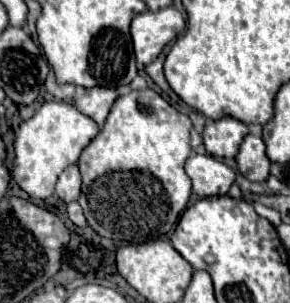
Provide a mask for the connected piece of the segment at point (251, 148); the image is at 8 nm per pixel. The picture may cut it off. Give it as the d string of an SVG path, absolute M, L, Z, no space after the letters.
M247 135L239 149L237 163L239 163L239 171L245 175L245 179L267 181L271 161L267 159L263 139L257 135Z

